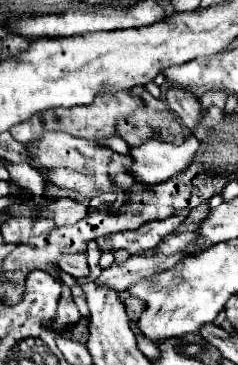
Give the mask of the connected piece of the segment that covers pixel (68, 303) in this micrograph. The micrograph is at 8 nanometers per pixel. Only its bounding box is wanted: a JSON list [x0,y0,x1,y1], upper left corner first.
[48,284,80,332]

